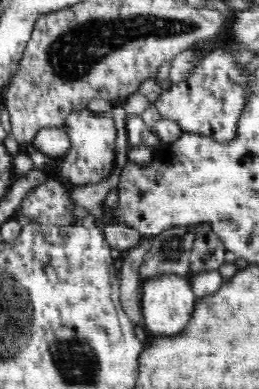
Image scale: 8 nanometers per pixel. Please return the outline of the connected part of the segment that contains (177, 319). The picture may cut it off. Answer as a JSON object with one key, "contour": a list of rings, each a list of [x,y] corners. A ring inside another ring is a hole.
{"contour":[[[157,274],[143,280],[141,308],[144,329],[149,336],[178,336],[189,325],[197,296],[189,277],[176,274]]]}

